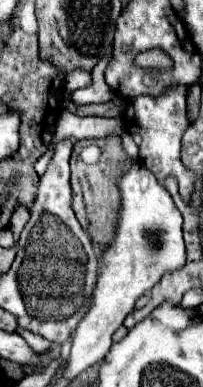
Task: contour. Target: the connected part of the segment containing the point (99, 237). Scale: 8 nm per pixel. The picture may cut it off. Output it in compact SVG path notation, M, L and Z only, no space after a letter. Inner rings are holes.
M106 136L100 140L80 140L74 144L70 168L72 168L72 192L74 192L74 202L72 208L76 216L80 218L80 224L92 234L92 240L104 248L108 244L108 238L112 238L112 226L116 226L116 214L118 214L118 186L116 178L120 178L120 170L128 164L128 156L122 150L120 136ZM84 146L98 146L102 150L98 164L86 164L82 162L82 148Z

